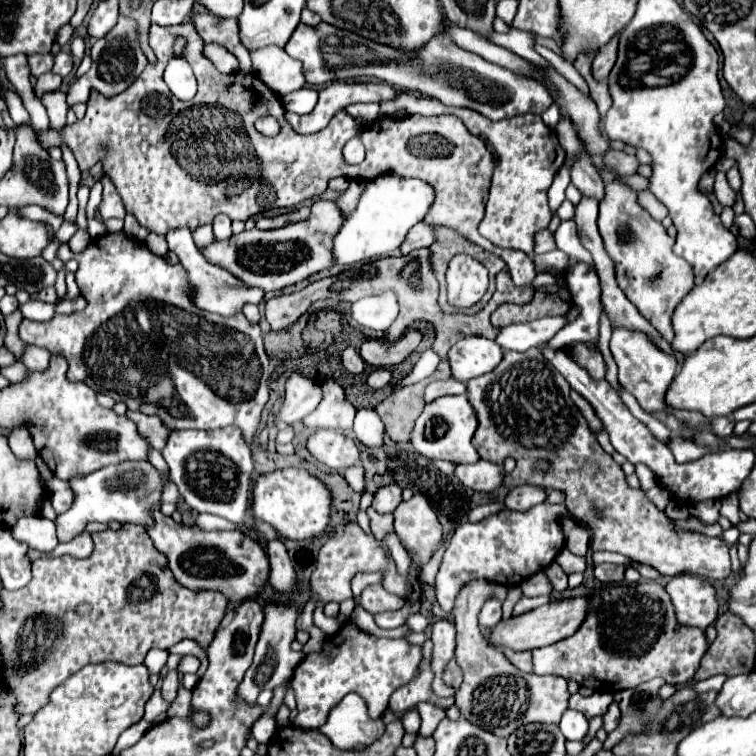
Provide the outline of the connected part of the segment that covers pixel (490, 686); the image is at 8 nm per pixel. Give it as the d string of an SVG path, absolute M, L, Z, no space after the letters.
M472 581L464 587L454 609L456 625L456 661L462 667L464 681L456 691L456 707L474 725L490 731L498 737L508 737L520 725L528 723L560 723L562 713L568 709L570 691L564 677L558 675L530 675L518 671L502 653L500 647L488 643L478 625L478 613L488 599L504 601L508 589L504 585L492 585L490 581Z

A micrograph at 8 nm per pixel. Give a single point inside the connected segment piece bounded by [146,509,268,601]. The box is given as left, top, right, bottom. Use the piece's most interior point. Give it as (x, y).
(229, 561)

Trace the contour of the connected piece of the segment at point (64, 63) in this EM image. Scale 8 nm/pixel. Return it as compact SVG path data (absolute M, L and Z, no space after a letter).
M60 51L58 55L54 55L52 73L60 75L60 77L66 77L70 71L72 71L72 57L68 53L64 53L64 51Z

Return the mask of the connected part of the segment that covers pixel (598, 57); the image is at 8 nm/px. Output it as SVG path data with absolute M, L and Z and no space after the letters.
M618 35L612 37L610 43L602 45L596 53L594 53L594 63L592 63L592 71L596 79L606 79L610 69L614 67L618 57Z

